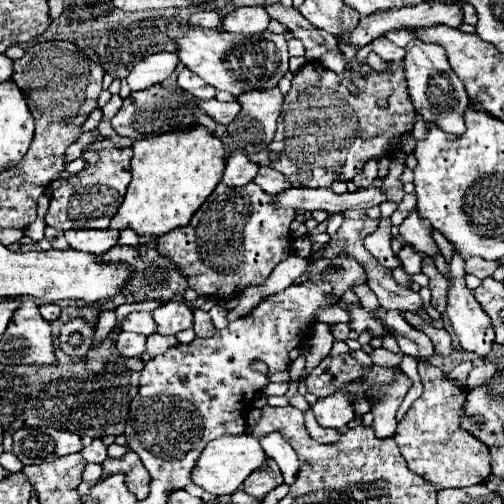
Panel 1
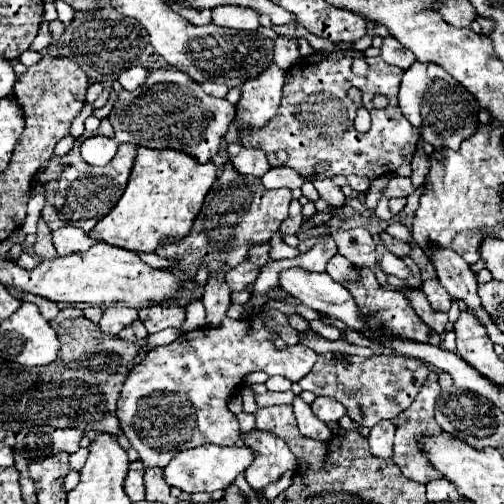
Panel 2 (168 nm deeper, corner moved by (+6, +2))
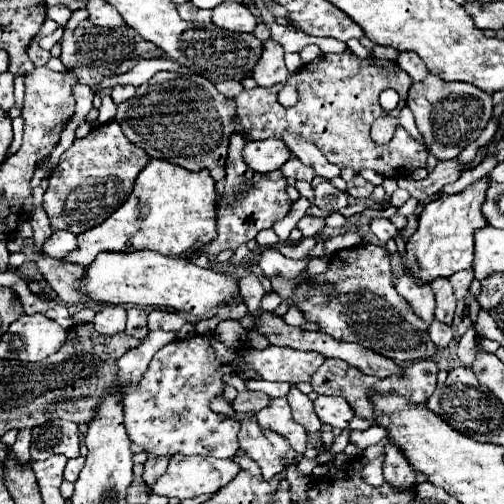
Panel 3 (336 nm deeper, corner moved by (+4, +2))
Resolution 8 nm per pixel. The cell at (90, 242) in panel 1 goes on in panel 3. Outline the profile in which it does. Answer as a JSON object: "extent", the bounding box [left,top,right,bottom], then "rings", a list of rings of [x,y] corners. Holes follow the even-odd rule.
{"extent":[42,231,78,257],"rings":[[[54,231],[52,237],[46,241],[46,247],[42,251],[46,251],[46,255],[66,257],[76,249],[78,249],[78,239],[76,239],[74,233],[70,233],[70,231]]]}

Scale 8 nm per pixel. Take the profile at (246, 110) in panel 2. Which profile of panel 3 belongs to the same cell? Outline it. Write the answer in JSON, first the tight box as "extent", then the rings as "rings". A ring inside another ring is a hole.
{"extent":[252,39,288,89],"rings":[[[272,39],[264,41],[264,51],[262,51],[262,59],[258,61],[258,67],[254,67],[252,71],[252,79],[256,81],[258,87],[270,89],[276,83],[284,83],[288,77],[288,69],[284,65],[284,51],[278,43],[274,43]]]}

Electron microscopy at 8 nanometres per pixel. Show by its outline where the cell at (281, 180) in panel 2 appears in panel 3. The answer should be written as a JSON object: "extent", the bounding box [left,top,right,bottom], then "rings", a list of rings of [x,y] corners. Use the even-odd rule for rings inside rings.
{"extent":[280,157,314,181],"rings":[[[290,157],[282,167],[280,167],[280,173],[286,177],[286,179],[294,179],[294,181],[312,181],[314,179],[314,171],[310,171],[302,161],[298,161],[296,157]]]}

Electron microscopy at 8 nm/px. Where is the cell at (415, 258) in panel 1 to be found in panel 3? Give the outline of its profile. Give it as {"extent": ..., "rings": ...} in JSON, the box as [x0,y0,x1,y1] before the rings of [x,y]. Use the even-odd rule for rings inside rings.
{"extent":[370,219,400,243],"rings":[[[374,219],[370,221],[370,229],[382,243],[388,243],[390,239],[396,239],[400,235],[400,231],[394,227],[390,219]]]}

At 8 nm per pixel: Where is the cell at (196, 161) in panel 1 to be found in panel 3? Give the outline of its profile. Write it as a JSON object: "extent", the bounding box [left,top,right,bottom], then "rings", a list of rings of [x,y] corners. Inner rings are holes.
{"extent":[66,159,216,267],"rings":[[[150,159],[136,177],[136,185],[128,201],[116,209],[104,223],[78,235],[78,251],[66,259],[88,267],[100,251],[138,251],[150,249],[172,257],[190,251],[196,243],[208,243],[216,235],[214,227],[216,183],[210,171],[188,171],[170,161]]]}

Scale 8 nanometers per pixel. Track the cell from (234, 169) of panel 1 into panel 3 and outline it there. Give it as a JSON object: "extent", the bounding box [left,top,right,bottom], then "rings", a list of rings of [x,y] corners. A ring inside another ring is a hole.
{"extent":[242,137,292,175],"rings":[[[276,137],[264,141],[248,141],[242,155],[246,165],[262,175],[278,171],[278,167],[282,167],[292,157],[284,141]]]}

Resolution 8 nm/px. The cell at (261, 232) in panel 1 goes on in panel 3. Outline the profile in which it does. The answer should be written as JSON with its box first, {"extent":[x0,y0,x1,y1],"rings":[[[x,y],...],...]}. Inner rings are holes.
{"extent":[198,133,292,255],"rings":[[[234,133],[230,137],[228,157],[226,157],[226,181],[224,181],[224,193],[220,195],[216,203],[216,239],[202,245],[198,249],[200,255],[218,255],[220,251],[234,251],[246,241],[254,239],[258,231],[272,229],[276,221],[280,221],[284,215],[288,215],[292,201],[286,193],[286,179],[274,171],[272,175],[262,175],[246,167],[242,159],[242,147],[246,139],[240,133]]]}

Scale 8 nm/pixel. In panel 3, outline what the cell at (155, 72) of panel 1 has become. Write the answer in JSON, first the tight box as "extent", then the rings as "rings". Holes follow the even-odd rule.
{"extent":[112,85,136,105],"rings":[[[116,85],[116,87],[112,87],[112,99],[114,99],[114,103],[116,105],[120,105],[120,103],[124,103],[126,99],[130,99],[130,97],[134,97],[136,95],[136,87],[134,85]]]}

